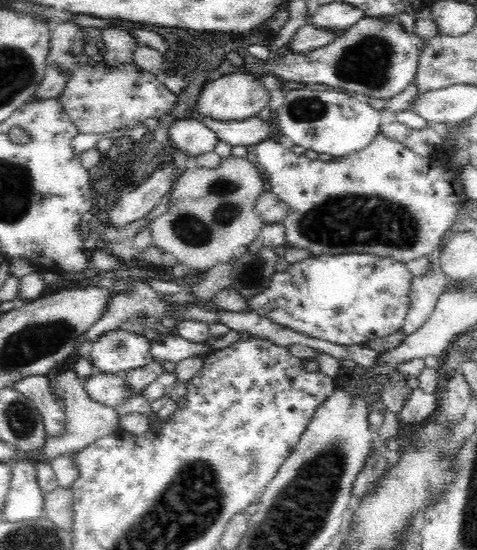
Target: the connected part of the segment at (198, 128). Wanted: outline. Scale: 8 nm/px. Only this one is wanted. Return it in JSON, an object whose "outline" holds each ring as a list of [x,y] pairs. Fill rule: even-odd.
{"outline":[[[196,118],[175,120],[168,129],[169,139],[184,150],[193,161],[196,156],[214,150],[219,143],[217,134]]]}

